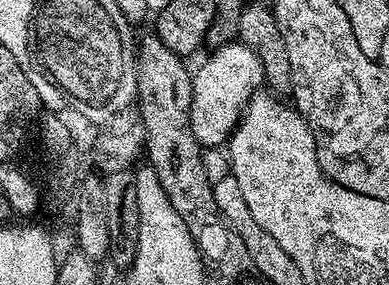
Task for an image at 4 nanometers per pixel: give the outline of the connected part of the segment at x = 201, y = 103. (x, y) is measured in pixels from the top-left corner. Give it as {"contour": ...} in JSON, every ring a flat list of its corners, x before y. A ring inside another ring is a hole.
{"contour":[[232,40,226,46,221,46,198,70,193,74,193,95,191,96,191,131,195,132,197,141,202,147,224,147,233,134,233,130,241,121,241,115,245,113,245,107,254,101,260,87,265,81,263,64,259,64,259,56,251,47,240,40]]}

